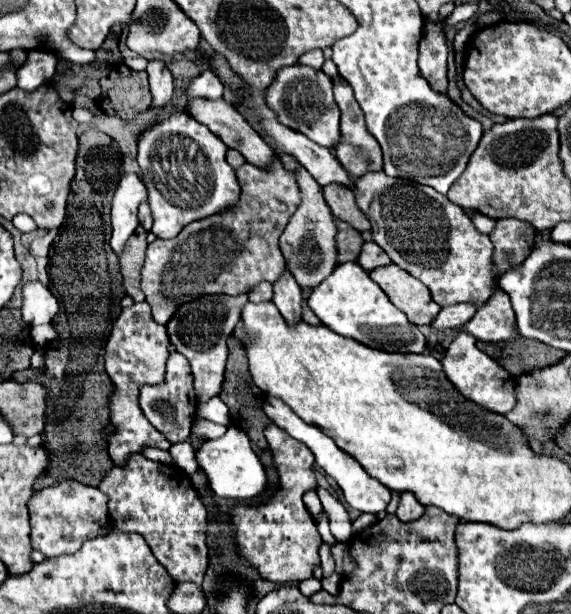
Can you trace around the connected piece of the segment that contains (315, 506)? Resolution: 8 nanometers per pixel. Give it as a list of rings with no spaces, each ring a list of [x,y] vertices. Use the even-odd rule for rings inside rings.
[[[313,490],[303,496],[303,501],[312,516],[318,515],[323,509],[317,493]]]

